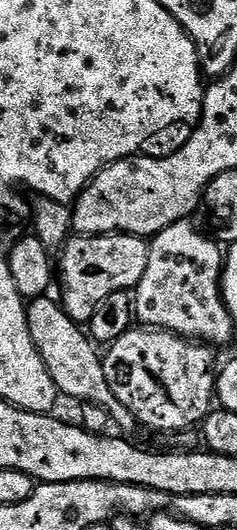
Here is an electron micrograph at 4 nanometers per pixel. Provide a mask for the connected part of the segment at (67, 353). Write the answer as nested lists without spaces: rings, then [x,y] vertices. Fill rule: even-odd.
[[[52,295],[33,297],[27,302],[30,336],[34,341],[34,347],[42,357],[50,378],[57,385],[57,391],[65,398],[73,397],[76,401],[89,401],[100,409],[108,409],[112,421],[117,425],[119,432],[124,435],[132,435],[138,429],[136,417],[122,402],[110,391],[108,380],[104,374],[104,362],[97,346],[87,332],[76,322],[70,319],[63,304],[56,301]]]

